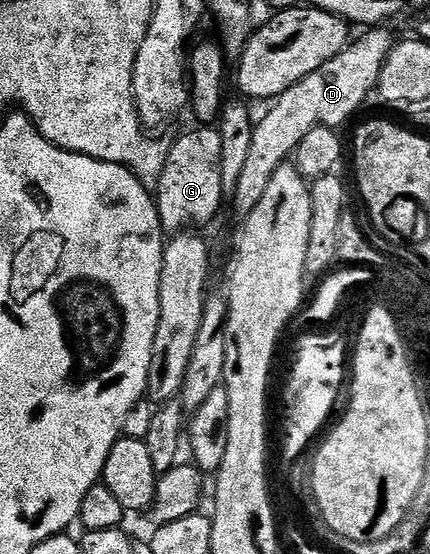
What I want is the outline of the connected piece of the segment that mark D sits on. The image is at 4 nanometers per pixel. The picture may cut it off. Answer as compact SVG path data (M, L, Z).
M370 29L363 35L366 36L359 43L351 42L346 50L341 51L335 59L320 65L320 69L316 69L316 73L308 73L308 77L296 81L296 85L284 89L284 93L280 93L278 98L267 106L270 108L267 109L266 116L255 122L252 146L249 149L244 169L240 172L240 181L236 181L236 189L232 193L234 207L239 211L239 216L249 215L252 209L256 209L256 205L260 205L260 197L264 197L264 189L268 189L268 181L272 181L272 173L276 173L276 169L289 160L286 159L289 155L291 158L297 152L300 141L304 141L304 137L308 137L308 133L312 133L312 129L317 127L341 128L341 123L348 122L365 105L366 98L370 94L372 96L375 94L378 78L386 64L386 57L394 48L396 39L395 36L390 36L386 29Z

